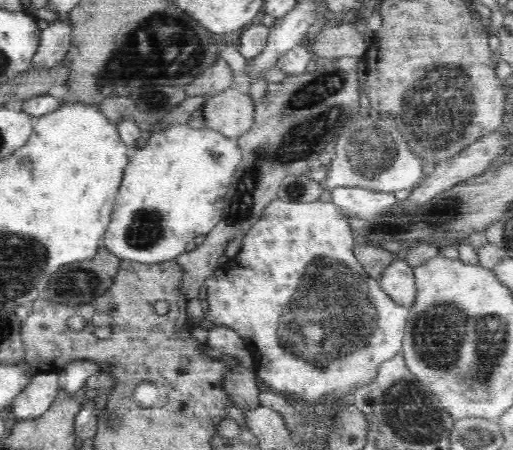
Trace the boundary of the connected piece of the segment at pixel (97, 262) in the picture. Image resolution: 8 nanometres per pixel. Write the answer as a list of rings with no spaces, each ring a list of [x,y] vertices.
[[[101,246],[100,250],[91,259],[65,264],[59,268],[59,272],[53,275],[49,282],[49,292],[59,298],[55,300],[57,304],[65,304],[66,306],[83,306],[89,304],[93,300],[97,300],[98,295],[102,295],[109,287],[112,286],[115,276],[121,266],[122,259],[111,251]]]

